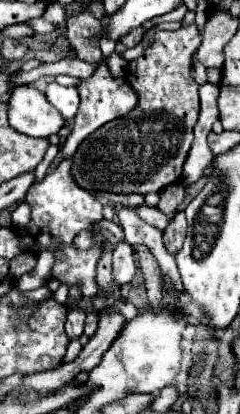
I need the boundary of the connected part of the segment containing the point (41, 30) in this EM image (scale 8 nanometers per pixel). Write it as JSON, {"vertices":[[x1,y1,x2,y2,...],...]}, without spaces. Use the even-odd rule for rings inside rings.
{"vertices":[[35,18,35,20,31,20,31,26,33,26,33,30,37,32,37,34,51,34,51,32,55,32,57,30,57,26,55,24,51,24,51,22,47,22,47,20,43,20,43,18]]}

